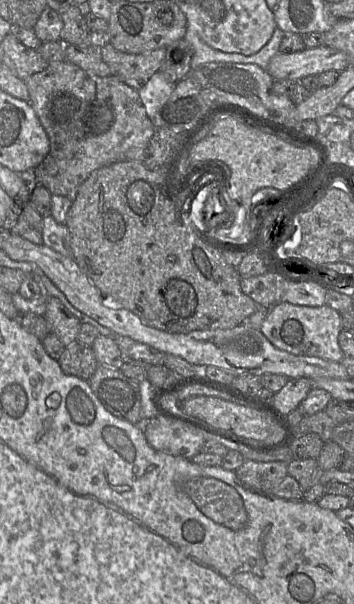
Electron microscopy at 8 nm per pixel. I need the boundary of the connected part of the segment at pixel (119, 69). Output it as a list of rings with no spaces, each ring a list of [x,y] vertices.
[[[109,43],[99,49],[102,60],[109,66],[111,75],[118,76],[126,85],[139,91],[153,74],[161,69],[165,48],[141,54],[127,54]]]

